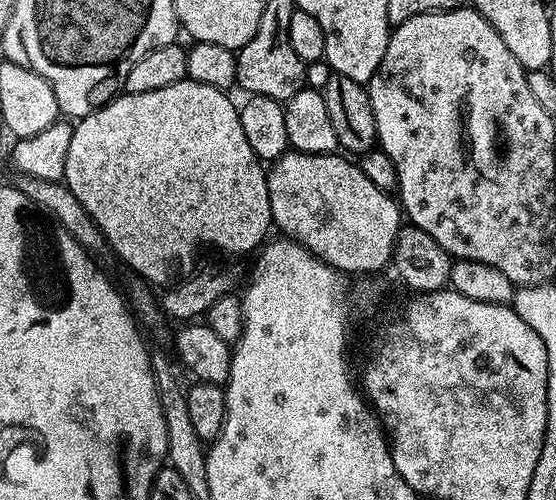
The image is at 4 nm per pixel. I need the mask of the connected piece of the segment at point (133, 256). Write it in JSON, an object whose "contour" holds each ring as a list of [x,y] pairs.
{"contour":[[[176,82],[175,84],[167,84],[167,88],[155,88],[155,92],[139,92],[138,94],[122,93],[120,96],[108,102],[106,106],[100,106],[97,110],[92,110],[86,118],[80,119],[73,127],[73,135],[71,136],[71,148],[67,148],[67,164],[65,165],[64,183],[71,188],[71,192],[75,192],[75,200],[79,200],[79,204],[83,204],[83,208],[87,208],[87,212],[95,220],[95,224],[101,229],[101,234],[105,241],[109,244],[109,249],[115,255],[118,254],[127,265],[133,269],[132,273],[138,278],[144,278],[150,284],[158,284],[157,282],[172,283],[174,280],[180,279],[186,273],[185,269],[193,262],[193,257],[197,254],[200,246],[214,246],[217,250],[226,250],[229,254],[249,254],[252,255],[266,241],[265,233],[271,230],[273,226],[273,217],[271,216],[271,200],[267,192],[267,170],[260,158],[255,156],[255,152],[251,148],[251,144],[247,144],[247,135],[243,132],[243,124],[241,123],[241,112],[238,103],[229,99],[230,95],[224,90],[216,90],[207,84],[199,84],[198,82]]]}

